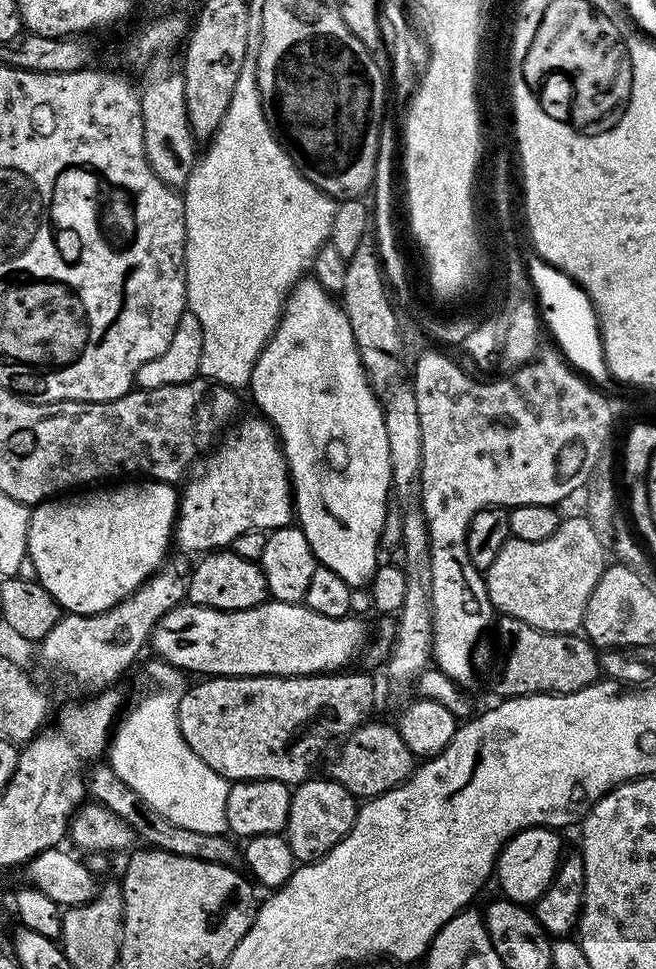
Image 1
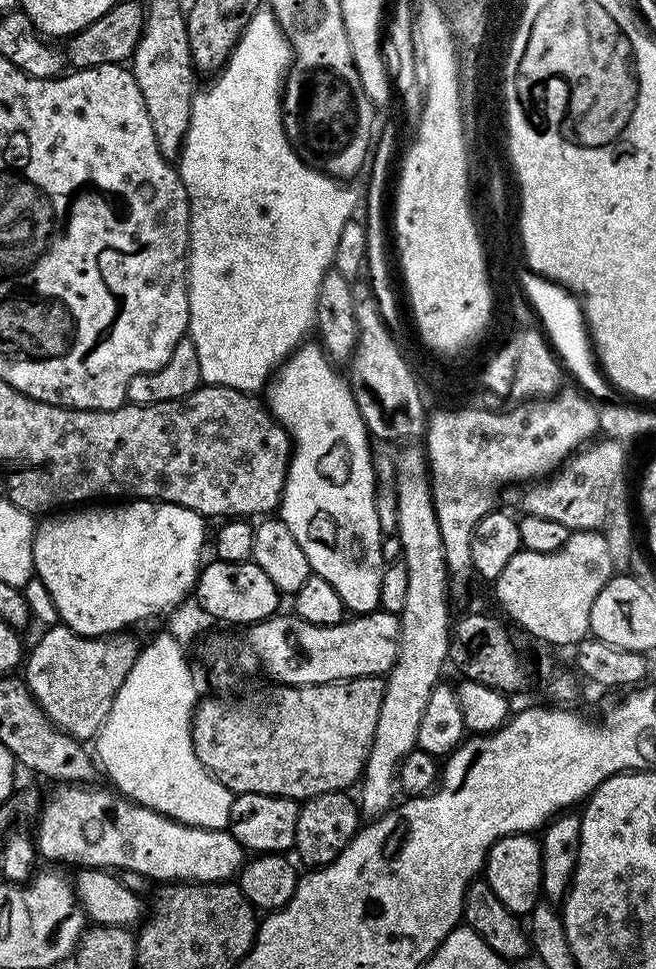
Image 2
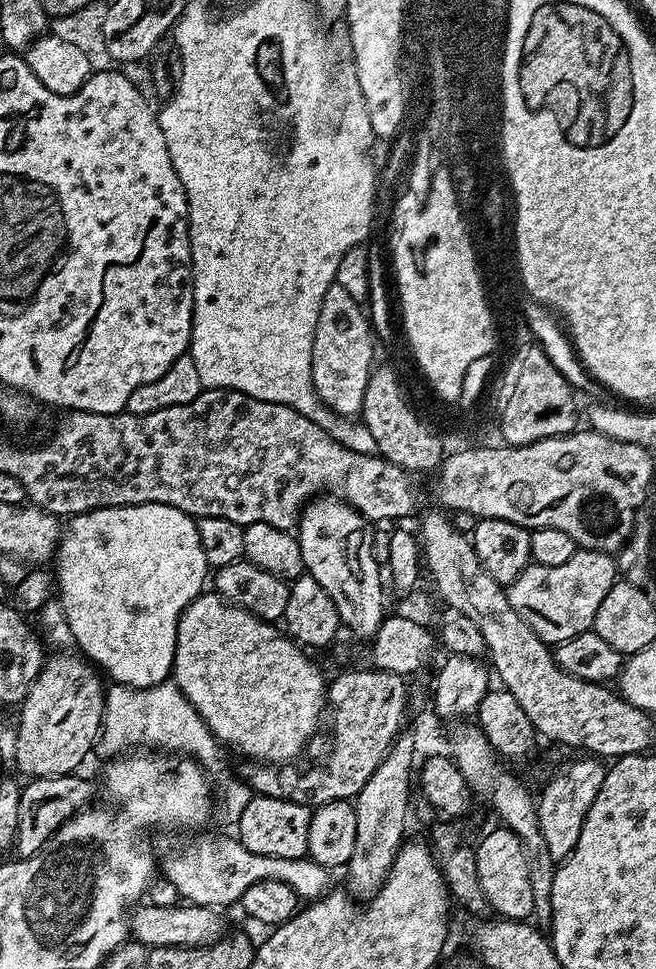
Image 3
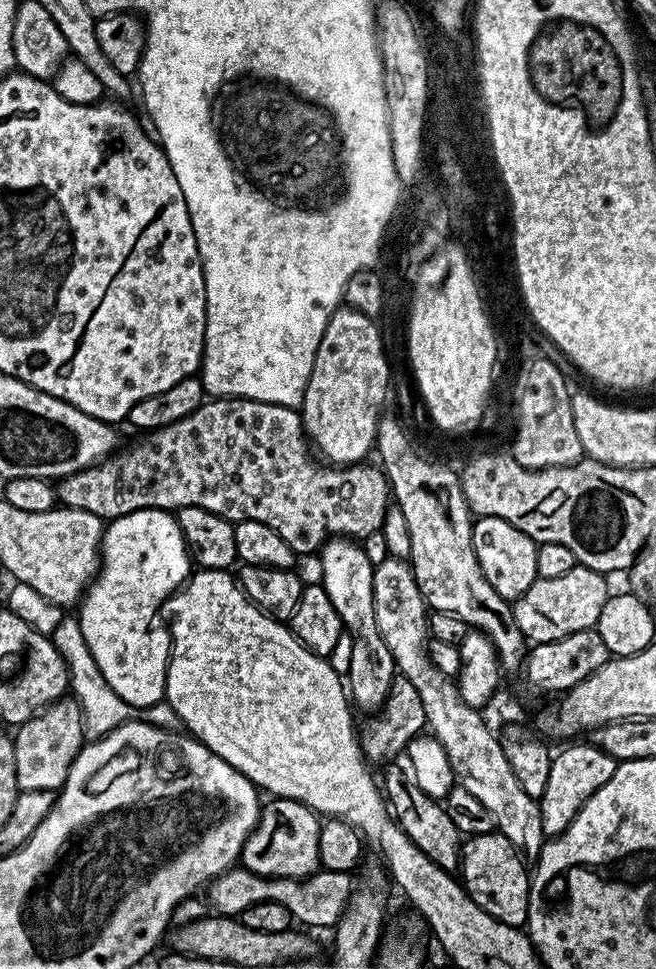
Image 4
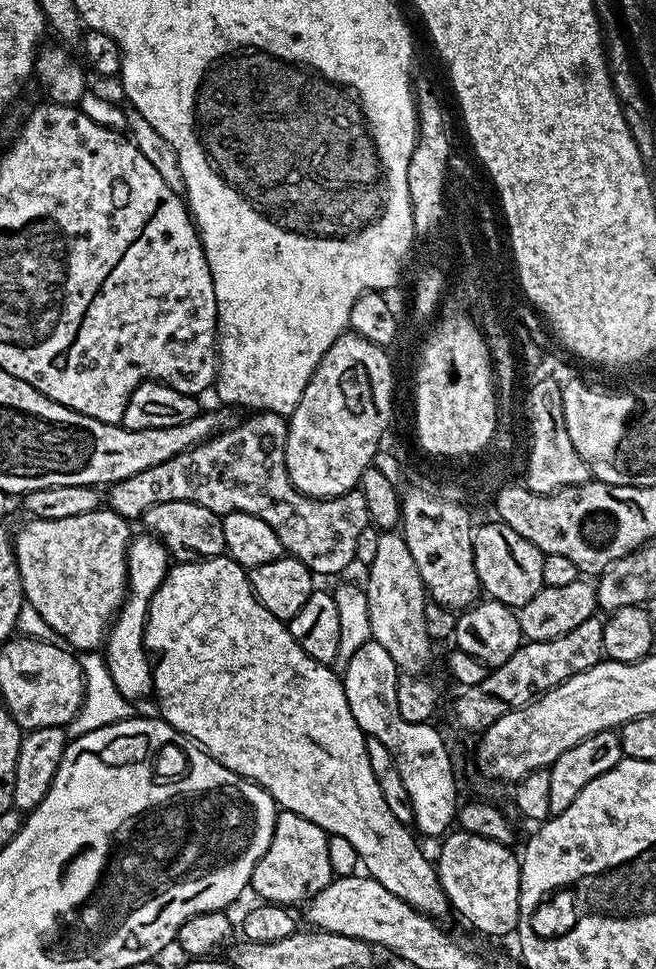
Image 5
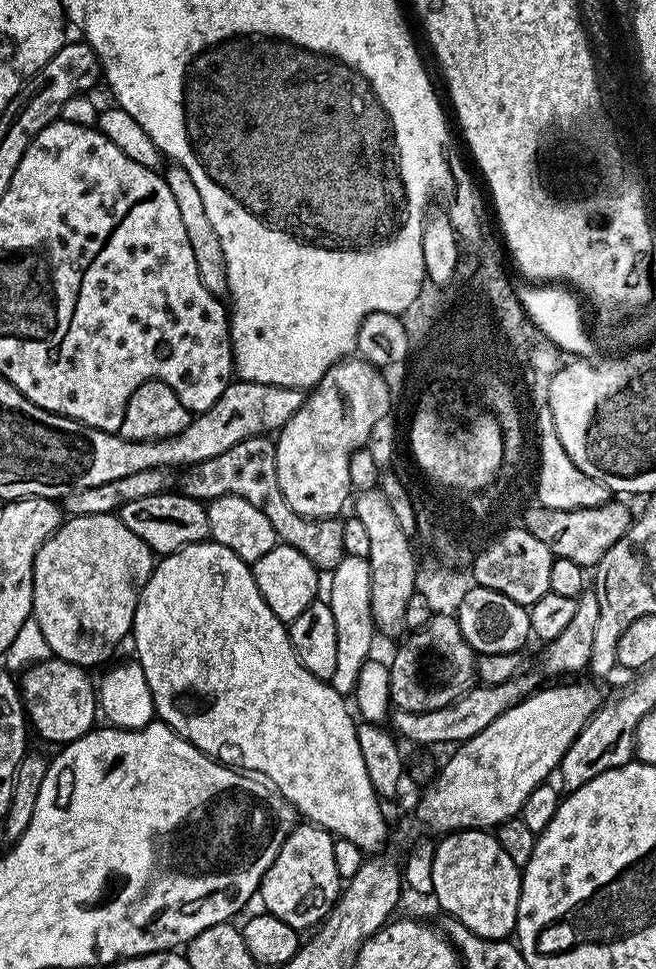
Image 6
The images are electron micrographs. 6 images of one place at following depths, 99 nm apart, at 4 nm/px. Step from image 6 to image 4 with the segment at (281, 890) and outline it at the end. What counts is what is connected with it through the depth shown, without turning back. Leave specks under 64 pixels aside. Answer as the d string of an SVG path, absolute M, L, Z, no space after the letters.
M279 798L269 799L261 807L258 822L246 838L239 863L256 876L302 880L320 868L318 834L321 823L321 817L304 804Z

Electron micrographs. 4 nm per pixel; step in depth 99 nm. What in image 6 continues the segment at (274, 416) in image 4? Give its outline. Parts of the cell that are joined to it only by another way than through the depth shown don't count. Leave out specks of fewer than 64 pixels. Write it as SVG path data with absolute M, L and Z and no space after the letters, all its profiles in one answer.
M268 436L246 438L246 442L230 446L230 450L218 454L218 458L191 465L187 472L188 477L182 485L185 496L201 502L217 500L223 496L246 498L250 506L258 506L258 510L270 518L270 526L274 526L277 541L294 546L294 550L302 550L302 554L314 562L317 570L333 570L345 556L342 542L344 526L339 519L307 520L302 514L290 510L282 494L282 486L278 486L276 445Z

